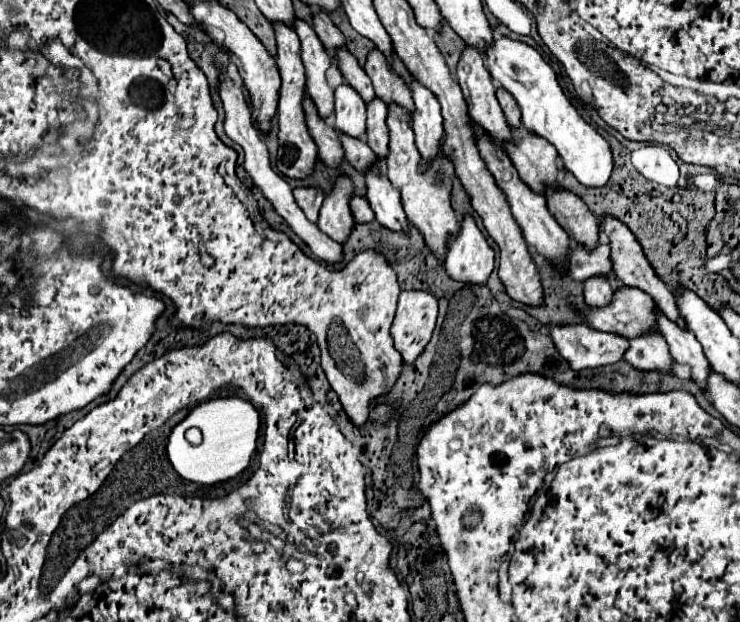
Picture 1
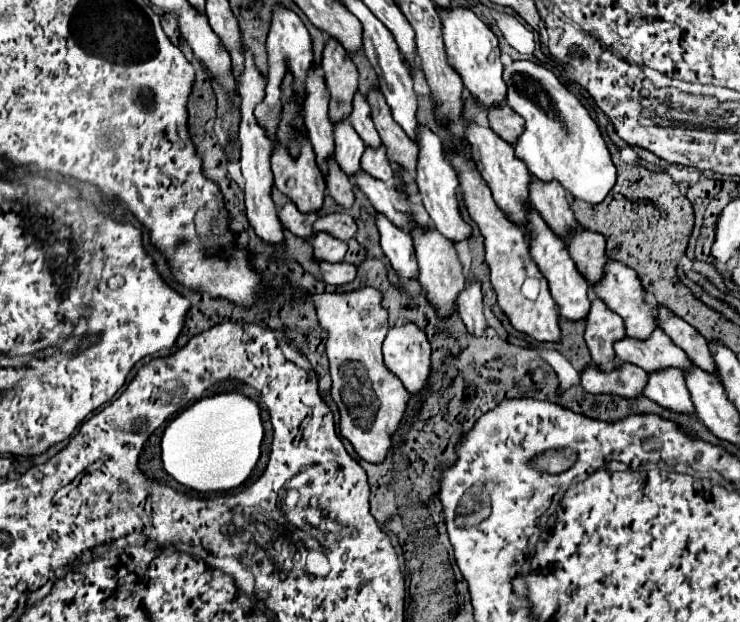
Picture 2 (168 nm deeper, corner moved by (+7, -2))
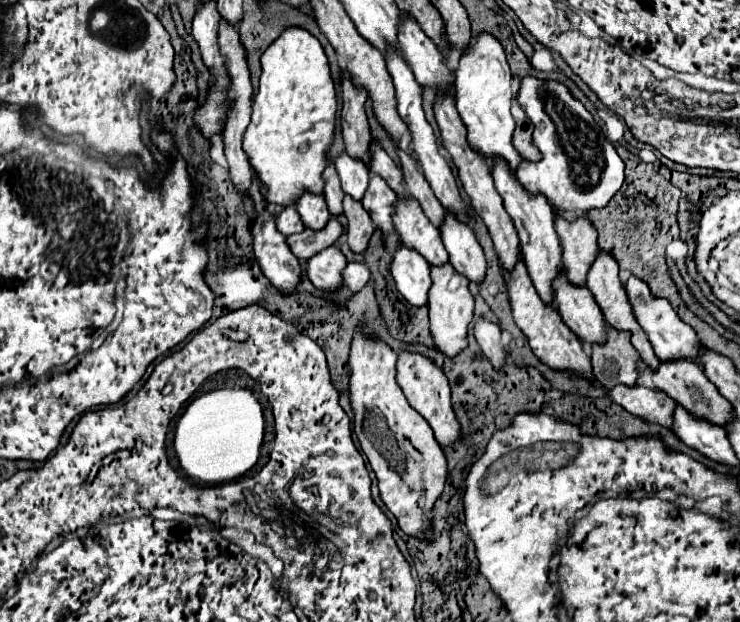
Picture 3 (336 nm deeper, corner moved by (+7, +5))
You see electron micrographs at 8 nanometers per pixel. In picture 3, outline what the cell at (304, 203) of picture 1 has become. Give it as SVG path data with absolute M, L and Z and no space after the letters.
M289 205L287 209L281 211L281 215L277 217L277 229L279 229L285 237L303 231L301 217L299 217L299 213L297 213L297 209L295 209L293 205Z

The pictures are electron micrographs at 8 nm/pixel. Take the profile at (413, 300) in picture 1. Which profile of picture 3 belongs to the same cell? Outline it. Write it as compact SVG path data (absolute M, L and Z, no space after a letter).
M399 353L397 359L397 381L409 401L409 405L429 423L429 427L435 433L437 443L441 445L441 449L449 449L453 447L457 441L463 439L461 433L461 425L455 417L455 411L451 407L451 389L447 383L447 377L443 375L443 371L433 365L433 361L429 361L423 355L415 355L415 353Z

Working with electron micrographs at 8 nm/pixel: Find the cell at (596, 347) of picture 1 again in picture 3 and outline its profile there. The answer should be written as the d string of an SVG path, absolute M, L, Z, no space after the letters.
M617 385L615 389L607 391L611 399L633 413L635 417L641 417L647 423L659 423L661 427L671 429L673 427L673 413L675 413L675 401L671 397L663 397L663 393L655 393L653 389L645 387L627 387L627 385Z

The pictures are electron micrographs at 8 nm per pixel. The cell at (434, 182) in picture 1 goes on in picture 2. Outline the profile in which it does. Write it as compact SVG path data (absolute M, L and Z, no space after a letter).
M413 224L411 236L415 240L415 252L417 252L417 262L419 262L419 282L421 282L423 290L427 292L427 298L431 298L433 306L437 310L441 310L445 316L449 316L457 308L455 296L459 294L459 288L463 288L463 284L465 284L463 268L461 268L461 262L455 254L453 242L447 240L433 226L431 228L421 228L421 226Z

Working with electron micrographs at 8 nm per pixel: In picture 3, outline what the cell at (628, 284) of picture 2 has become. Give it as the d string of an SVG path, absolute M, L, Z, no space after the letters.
M629 277L625 289L627 289L627 297L631 299L635 317L639 325L643 327L643 331L647 333L659 361L669 363L669 361L679 361L679 359L691 359L697 363L701 343L695 331L683 321L679 321L679 317L675 317L675 311L671 311L671 305L667 305L667 301L659 301L657 297L651 297L651 291L647 289L647 285L643 285L643 281L639 281L639 277Z

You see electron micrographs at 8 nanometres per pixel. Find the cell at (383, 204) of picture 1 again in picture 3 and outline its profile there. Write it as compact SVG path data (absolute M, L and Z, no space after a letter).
M401 245L395 251L391 273L397 283L397 291L405 297L413 307L427 307L427 293L431 289L431 271L429 263L419 257L413 249Z

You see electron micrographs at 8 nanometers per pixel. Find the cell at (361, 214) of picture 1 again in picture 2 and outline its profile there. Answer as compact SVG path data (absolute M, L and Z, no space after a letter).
M333 212L333 214L327 214L327 216L321 216L317 218L315 222L315 232L319 230L325 230L325 232L331 232L333 236L341 238L341 240L349 240L355 236L357 232L357 224L353 220L353 216L349 214L341 214L341 212Z

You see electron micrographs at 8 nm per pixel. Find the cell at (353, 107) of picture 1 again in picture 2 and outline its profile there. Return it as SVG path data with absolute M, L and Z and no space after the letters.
M349 120L333 122L333 136L335 136L335 160L339 160L339 166L343 170L347 170L347 176L349 176L349 172L355 172L355 168L361 168L359 166L359 156L363 154L365 144L363 144L363 140L359 138L359 134L355 132L355 128L351 126Z

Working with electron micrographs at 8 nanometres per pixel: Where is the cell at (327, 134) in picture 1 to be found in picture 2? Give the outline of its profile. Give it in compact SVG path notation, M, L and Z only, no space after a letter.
M335 156L327 158L325 182L327 182L327 194L333 196L341 206L351 208L351 204L353 204L353 192L351 192L353 184L351 184L349 176L339 168Z

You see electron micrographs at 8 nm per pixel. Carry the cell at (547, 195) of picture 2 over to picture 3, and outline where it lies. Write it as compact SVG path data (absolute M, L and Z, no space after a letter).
M555 217L555 223L557 223L557 233L563 245L567 279L573 285L587 285L587 273L599 253L595 227L585 217L579 217L575 225L563 225L563 221Z

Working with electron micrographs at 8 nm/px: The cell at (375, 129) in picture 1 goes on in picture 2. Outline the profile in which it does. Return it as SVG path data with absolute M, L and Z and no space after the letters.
M381 144L377 148L367 146L363 156L361 156L361 168L367 174L371 174L371 176L375 176L375 178L379 178L383 182L389 182L393 178L393 168L391 168L391 164L389 164L385 154L387 154L385 144Z

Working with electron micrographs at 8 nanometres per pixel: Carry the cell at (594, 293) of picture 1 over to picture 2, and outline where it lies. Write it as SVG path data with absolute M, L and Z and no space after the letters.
M599 298L593 300L585 330L585 342L589 346L591 358L603 368L611 368L611 364L615 364L615 352L611 350L611 344L623 336L623 320L619 320L619 316L611 312Z

